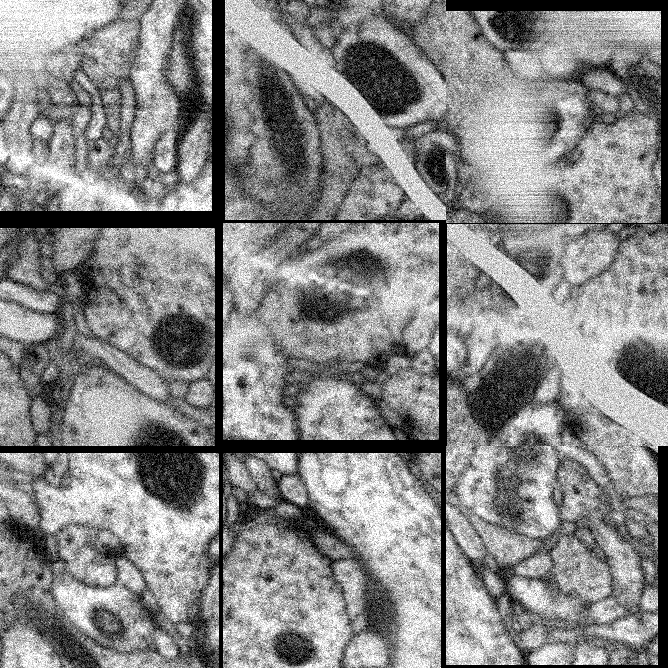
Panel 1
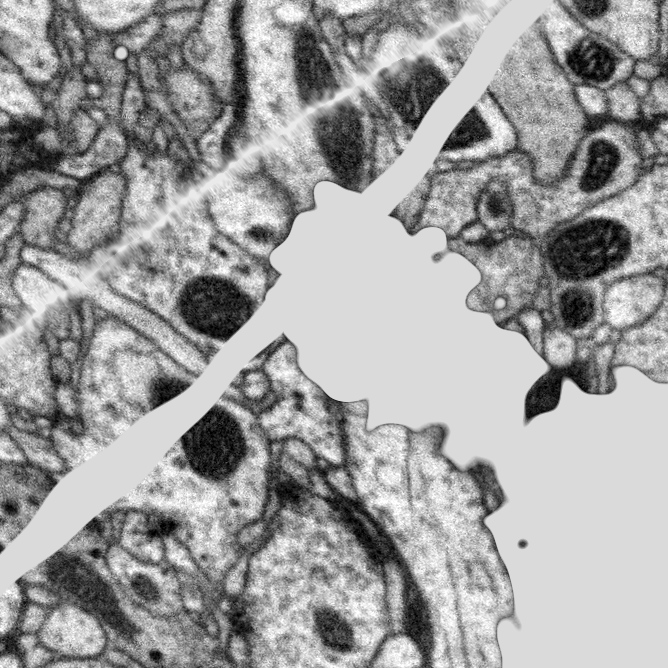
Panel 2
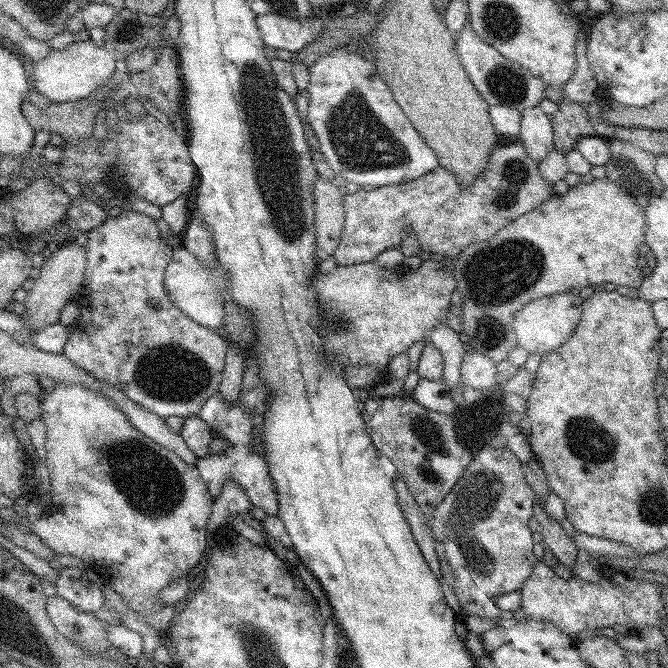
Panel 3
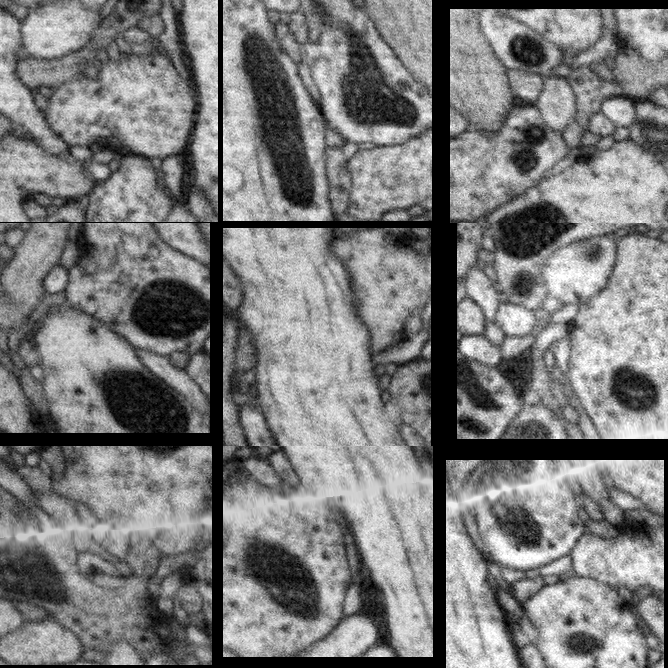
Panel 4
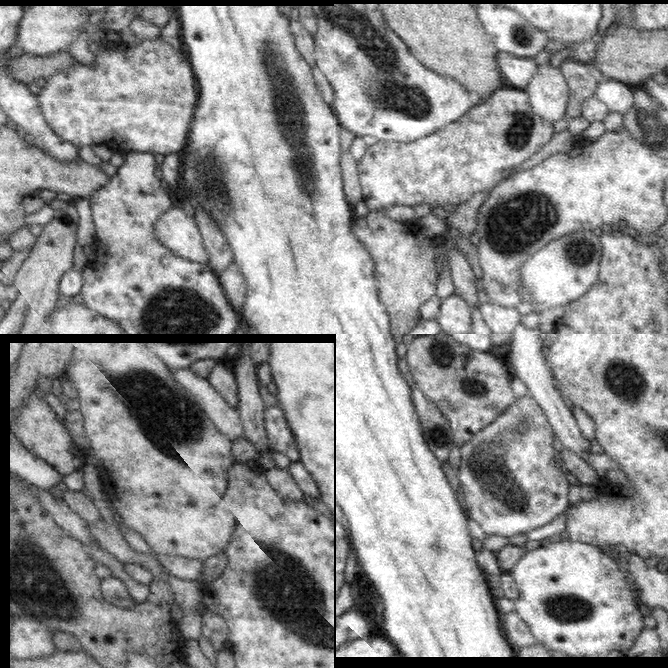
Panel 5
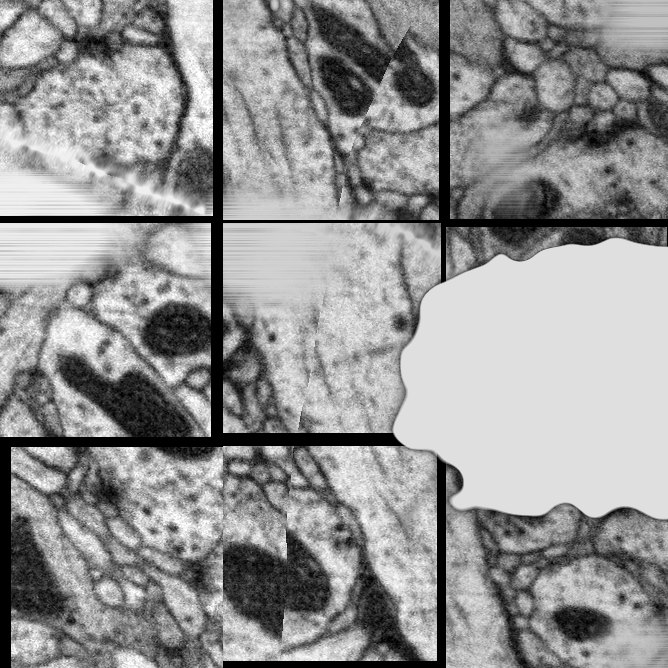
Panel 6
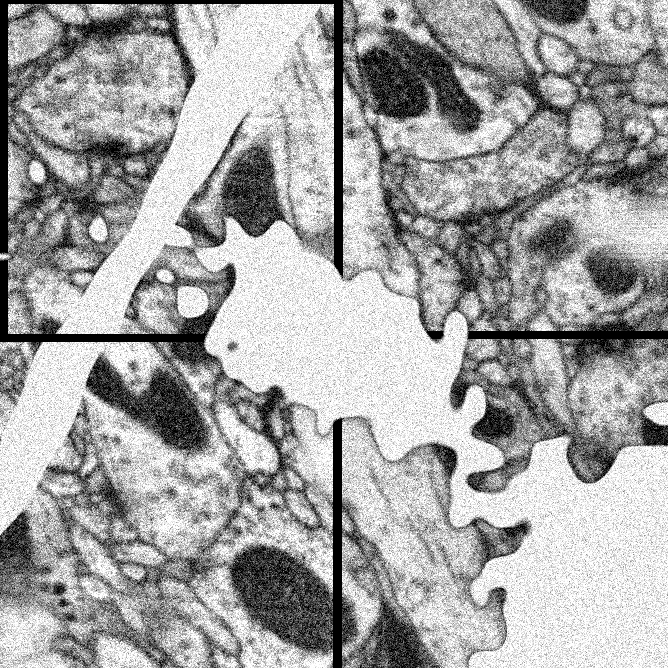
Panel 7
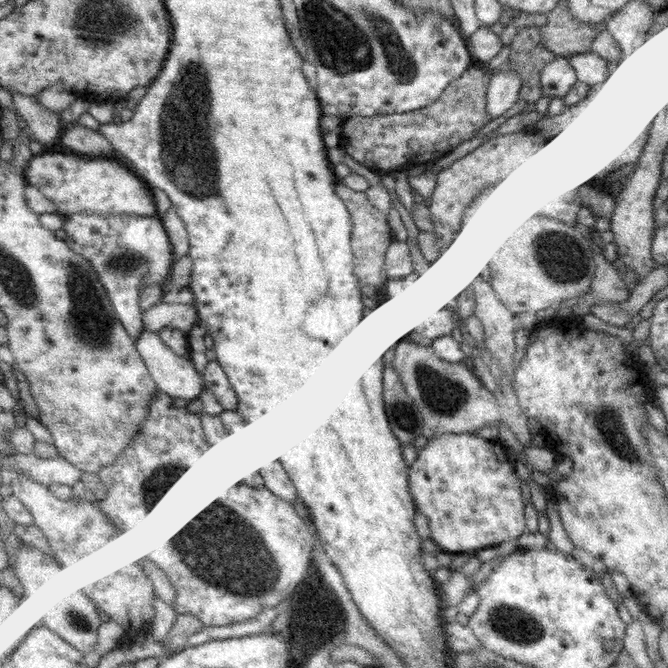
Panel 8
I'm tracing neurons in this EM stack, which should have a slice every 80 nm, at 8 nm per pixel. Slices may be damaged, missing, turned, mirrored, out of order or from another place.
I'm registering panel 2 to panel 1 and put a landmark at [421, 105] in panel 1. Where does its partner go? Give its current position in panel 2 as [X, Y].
[479, 139]

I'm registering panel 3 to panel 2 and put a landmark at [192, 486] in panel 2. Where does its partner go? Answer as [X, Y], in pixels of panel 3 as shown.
[129, 534]

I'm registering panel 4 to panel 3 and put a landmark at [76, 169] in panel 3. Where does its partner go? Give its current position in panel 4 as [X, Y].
[75, 121]

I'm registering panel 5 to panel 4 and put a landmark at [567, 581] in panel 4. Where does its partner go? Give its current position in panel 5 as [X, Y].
[555, 545]

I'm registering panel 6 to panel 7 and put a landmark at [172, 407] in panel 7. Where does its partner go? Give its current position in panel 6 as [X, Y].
[142, 396]

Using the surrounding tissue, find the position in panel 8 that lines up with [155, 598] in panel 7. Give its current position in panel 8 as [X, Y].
[78, 521]

